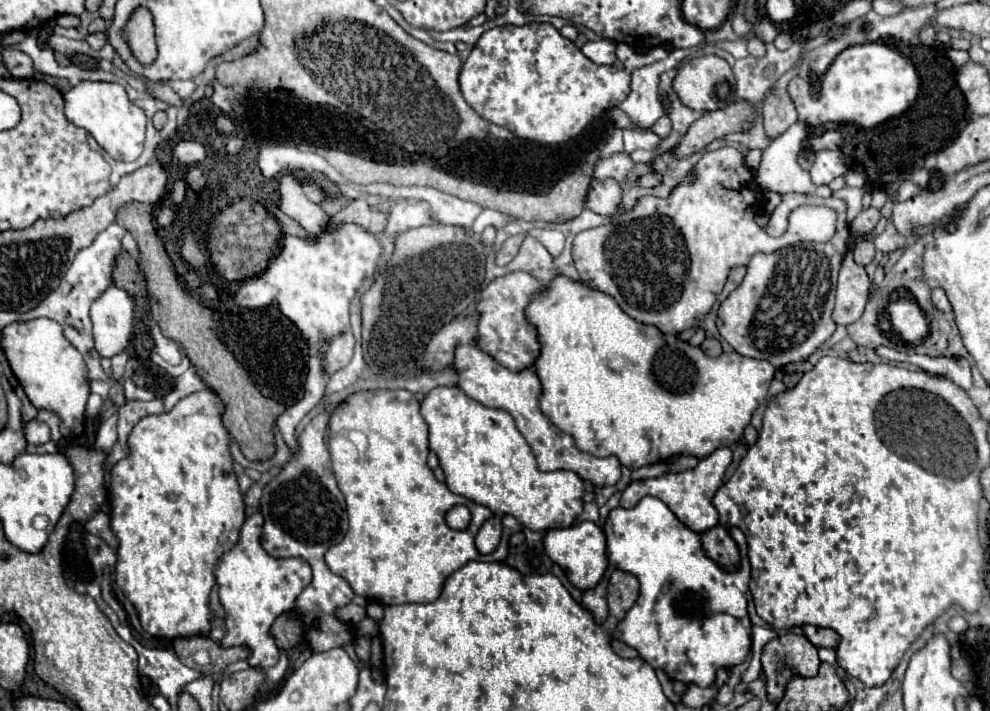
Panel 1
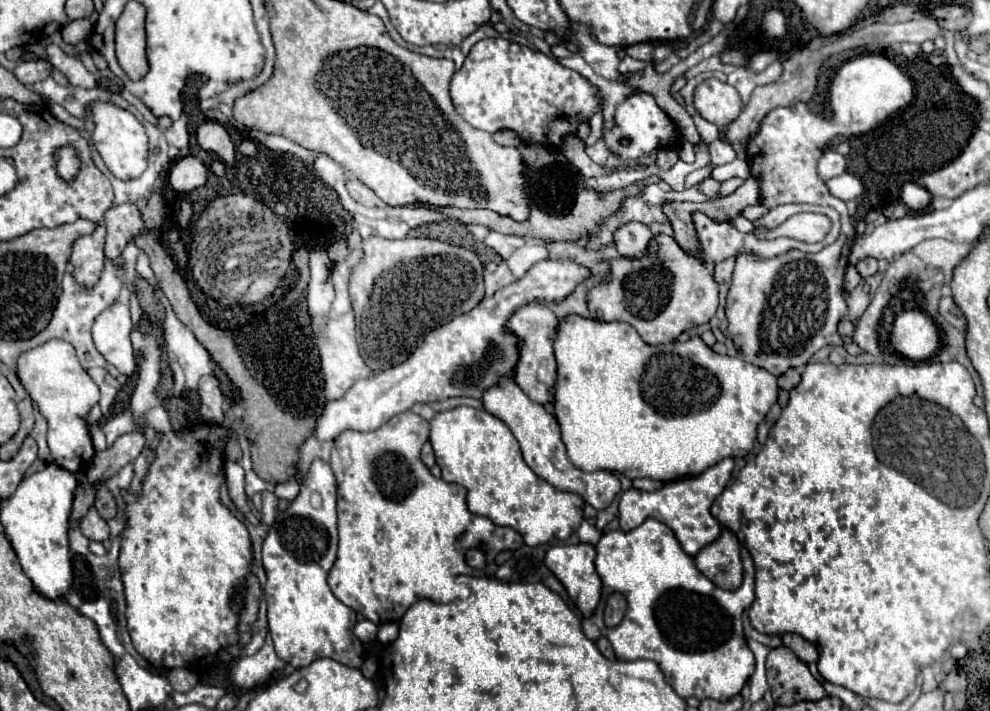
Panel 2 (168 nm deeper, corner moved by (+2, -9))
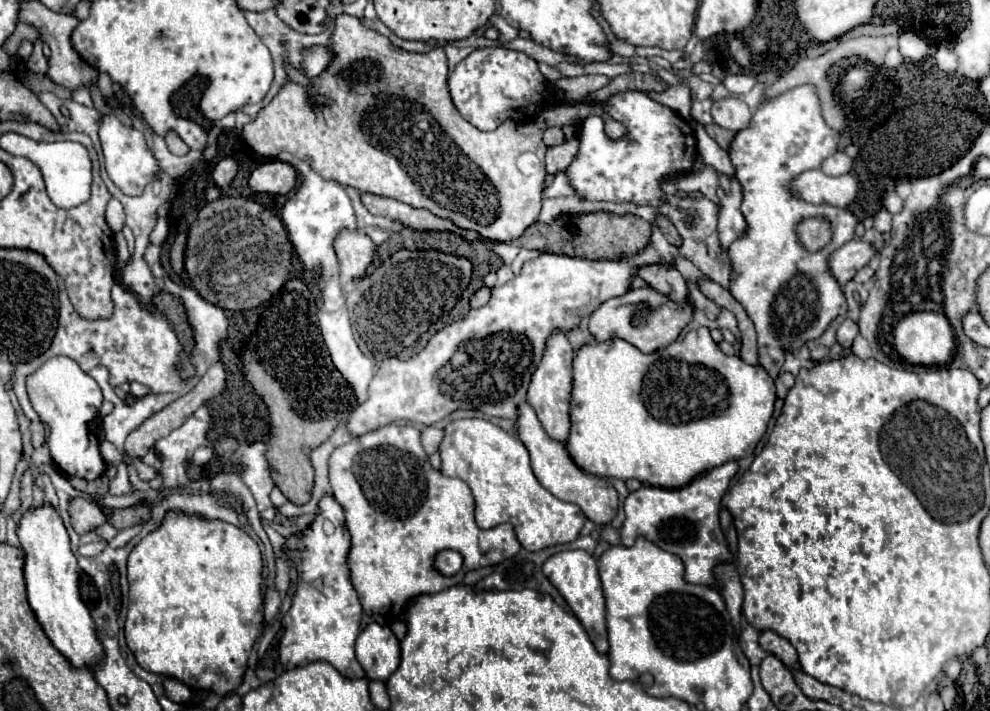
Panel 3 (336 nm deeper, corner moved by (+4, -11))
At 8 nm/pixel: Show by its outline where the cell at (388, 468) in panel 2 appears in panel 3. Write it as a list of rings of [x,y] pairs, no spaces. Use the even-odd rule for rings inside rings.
[[[388,424],[380,430],[358,436],[344,446],[338,446],[330,456],[330,484],[334,498],[344,508],[346,528],[352,538],[352,546],[348,550],[352,586],[356,586],[364,612],[380,626],[390,626],[396,622],[414,596],[442,592],[454,584],[460,584],[468,570],[478,570],[482,566],[508,560],[522,548],[510,524],[500,524],[490,530],[476,526],[474,496],[468,484],[460,478],[448,478],[430,468],[428,456],[420,444],[420,430],[412,424]],[[448,548],[458,550],[464,556],[464,566],[454,576],[444,576],[434,566],[436,554]]]

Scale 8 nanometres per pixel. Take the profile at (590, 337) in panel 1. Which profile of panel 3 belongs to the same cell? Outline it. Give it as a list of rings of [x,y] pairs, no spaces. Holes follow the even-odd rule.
[[[708,328],[690,330],[684,340],[680,340],[680,342],[676,340],[668,348],[664,348],[662,352],[658,350],[658,352],[652,352],[652,354],[642,354],[636,346],[632,346],[630,342],[626,342],[622,338],[610,338],[610,340],[604,340],[604,342],[584,344],[584,346],[580,346],[576,350],[574,360],[572,360],[572,402],[570,402],[570,422],[572,422],[572,426],[570,426],[570,436],[566,440],[566,450],[570,454],[570,458],[576,462],[576,466],[580,466],[588,474],[604,476],[604,478],[618,478],[618,480],[636,478],[636,480],[640,480],[644,484],[650,484],[650,486],[680,488],[680,486],[686,486],[692,478],[696,478],[698,474],[702,474],[702,472],[706,472],[710,468],[716,468],[716,466],[720,466],[720,464],[724,464],[728,460],[738,460],[738,458],[752,456],[754,450],[756,450],[756,444],[764,436],[766,426],[768,426],[768,422],[772,418],[774,400],[776,400],[774,378],[762,366],[750,366],[740,356],[722,354],[718,344],[710,338]],[[684,396],[686,396],[686,404],[682,406],[680,398],[684,398]]]

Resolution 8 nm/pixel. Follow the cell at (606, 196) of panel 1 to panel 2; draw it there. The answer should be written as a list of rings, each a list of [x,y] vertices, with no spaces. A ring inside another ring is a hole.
[[[630,222],[626,226],[622,226],[616,234],[616,248],[620,252],[620,256],[624,258],[642,258],[650,252],[650,242],[652,242],[652,232],[648,226],[638,224],[638,222]]]

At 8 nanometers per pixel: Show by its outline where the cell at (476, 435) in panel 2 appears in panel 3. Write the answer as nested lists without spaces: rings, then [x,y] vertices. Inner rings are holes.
[[[462,418],[462,420],[452,420],[444,428],[444,440],[440,444],[440,458],[442,458],[442,468],[440,472],[444,476],[454,476],[464,480],[476,500],[476,524],[480,528],[496,528],[500,524],[512,524],[516,530],[516,536],[520,544],[530,550],[544,550],[548,546],[556,544],[570,544],[578,538],[586,516],[582,510],[572,504],[572,502],[562,502],[554,498],[534,476],[528,460],[528,450],[526,446],[512,434],[504,432],[500,426],[484,420],[484,418]]]

